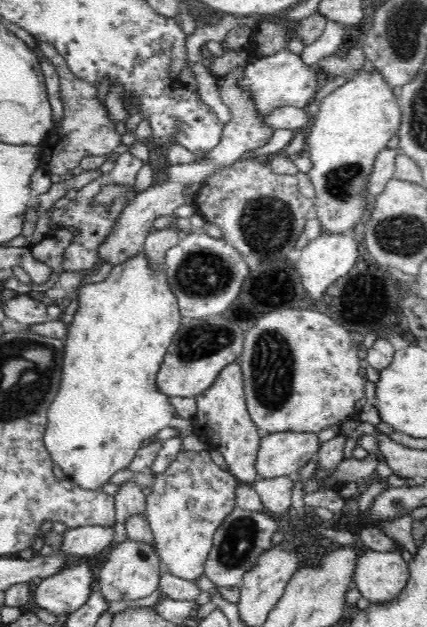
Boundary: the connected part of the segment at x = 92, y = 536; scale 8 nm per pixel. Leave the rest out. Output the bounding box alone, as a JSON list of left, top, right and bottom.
[59,525,122,559]

